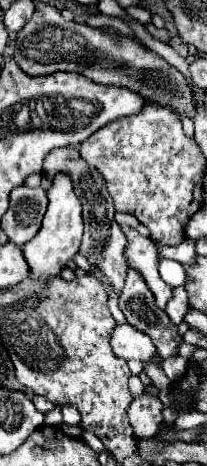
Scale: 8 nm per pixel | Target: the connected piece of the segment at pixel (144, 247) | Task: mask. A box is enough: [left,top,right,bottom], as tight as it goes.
[121,226,173,308]

